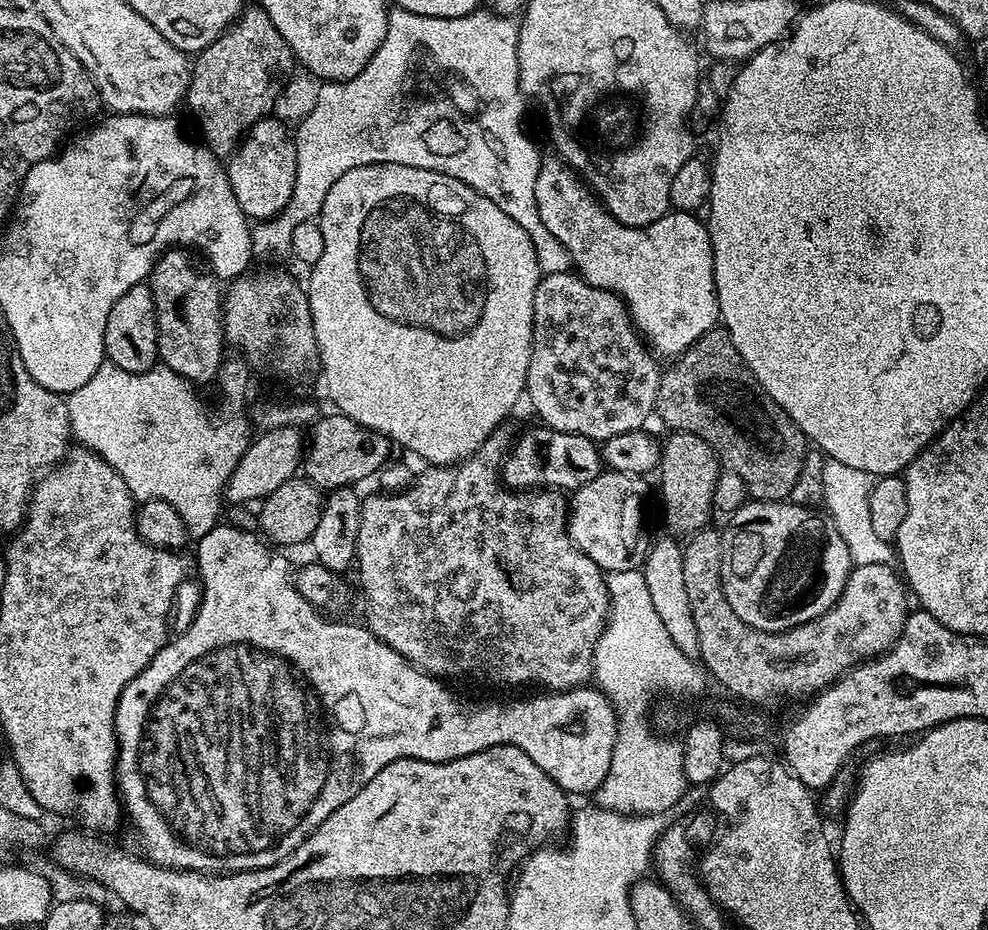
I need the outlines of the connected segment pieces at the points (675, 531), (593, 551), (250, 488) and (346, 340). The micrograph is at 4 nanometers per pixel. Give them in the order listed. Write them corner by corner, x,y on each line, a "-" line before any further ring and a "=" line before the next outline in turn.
675,430
667,433
668,441
663,441
660,450
660,466
658,477
660,476
660,496
664,499
664,520
668,523
667,531
677,538
687,538
693,532
699,532
701,528
709,523
708,520
714,516
712,499
714,498
714,486
718,482
722,465
717,457
716,451
698,434
689,432
678,432
=
604,470
571,493
568,536
605,574
643,569
650,547
650,535
644,525
644,495
648,492
644,482
644,476
=
286,427
264,430
259,433
260,437
253,439
249,443
248,449
242,454
234,474
230,474
228,485
222,493
225,501
229,500
229,505
244,506
247,500
263,501
282,482
293,479
297,475
302,464
302,457
306,451
306,440
299,427
=
371,164
346,170
346,174
330,186
330,194
326,194
326,202
322,202
318,217
319,224
324,245
320,248
320,257
312,273
306,279
306,291
314,322
314,338
320,351
320,372
328,387
329,398
336,403
335,411
355,424
387,436
393,445
401,444
409,448
414,455
428,460
424,462
432,466
458,464
474,456
496,433
496,429
505,423
504,419
511,414
512,407
522,400
526,392
526,374
532,349
534,290
542,275
530,234
526,234
526,230
522,230
522,226
518,226
506,210
498,210
490,198
458,182
458,178
450,178
434,170
422,170
418,166
397,164

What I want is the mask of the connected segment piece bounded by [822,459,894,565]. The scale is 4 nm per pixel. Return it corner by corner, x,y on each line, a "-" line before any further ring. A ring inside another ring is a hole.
825,459
822,504
827,515
831,516
838,526
838,534
842,534
842,540
852,551
853,565
892,564
894,560
893,545
878,538
870,516
870,494
873,483
874,477
866,470
854,470
854,466
846,466
846,462

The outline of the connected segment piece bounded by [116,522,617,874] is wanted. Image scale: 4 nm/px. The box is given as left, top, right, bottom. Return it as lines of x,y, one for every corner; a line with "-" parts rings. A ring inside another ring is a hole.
231,522
217,523
214,530
210,530
210,534
199,537
195,541
196,544
196,564
194,560
194,568
200,571
200,580
204,583
204,593
200,596
200,609
196,612
196,617
192,620
192,625
181,634
180,637
169,639
162,650
158,650
158,654
154,654
154,658
146,666
146,670
142,670
132,679
126,686
126,690
122,690
122,694
118,698
118,706
116,707
116,783
118,785
118,795
122,801
123,811
132,819
132,824
136,827
136,832
140,835
140,844
144,847
143,855
154,864
160,864
164,868
188,868
192,872
206,872
209,874
227,874
230,872
249,872
255,868
269,868
278,862
282,862
285,856
296,851
296,847
304,841
308,836
312,836
318,830
318,826
322,826
322,822
326,822
326,818
330,818
330,814
334,814
334,810
338,810
340,804
350,802
350,798
354,798
354,794
358,794
358,790
362,790
362,786
366,786
366,782
370,782
370,778
374,778
374,774
378,774
378,770
382,770
386,766
390,766
390,762
398,762
399,760
422,760
424,762
438,762
445,764
451,760
458,758
466,758
475,752
485,752
488,748
493,748
499,744
509,744
510,746
518,746
522,750
522,754
529,755
534,758
534,762
538,762
538,766
542,766
542,770
546,770
546,774
550,774
550,778
554,778
554,782
558,782
561,790
569,794
575,792
595,793
597,788
602,786
602,782
606,778
606,774
610,770
610,758
614,750
614,742
616,741
616,710
612,703
609,702
607,696
596,686
581,686
578,688
570,688
566,692
549,691
544,696
528,696
525,700
512,700
509,704
499,704
496,700
480,700
477,704
471,704
468,700
463,700
456,692
451,692
447,688
443,679
430,676
426,672
420,671
412,664
409,664
406,658
402,658
402,654
398,654
398,650
394,650
390,646
386,646
367,626
360,624
339,624
336,620
327,620
325,613
314,607
306,598
297,590
294,583
294,568
288,565
288,560
283,556
283,551
273,550
256,532
237,527

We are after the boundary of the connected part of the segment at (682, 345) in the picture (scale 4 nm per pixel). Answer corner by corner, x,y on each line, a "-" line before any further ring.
559,158
541,159
540,169
538,170
538,182
534,182
534,202
538,202
538,214
542,217
542,222
546,225
546,230
550,230
550,234
554,234
554,238
558,238
558,242
562,242
562,246
566,246
566,250
572,259
572,268
583,278
590,286
598,286
602,290
610,290
614,295
623,300
624,305
628,307
628,312
632,315
632,323
635,324
637,332
646,341
649,349
657,357
672,356
671,358
679,358
684,355
684,351
694,342
698,342
698,338
702,338
702,334
713,331
717,327
720,320
720,307
716,301
716,283
714,282
714,250
710,242
710,234
708,233
707,223
703,219
700,220
688,210
670,210
662,218
658,218
658,222
654,222
645,228
628,228
622,222
618,222
618,218
614,218
608,213
607,208
594,195
587,183
582,182
581,177
577,175
573,169
569,168
563,160

